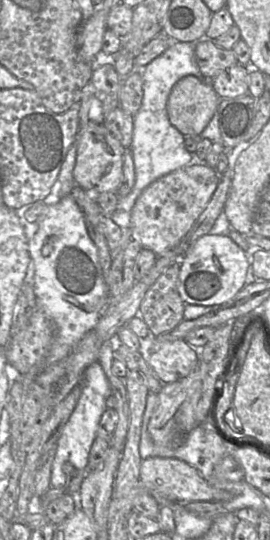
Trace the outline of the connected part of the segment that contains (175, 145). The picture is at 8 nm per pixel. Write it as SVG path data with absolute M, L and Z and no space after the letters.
M175 42L141 70L143 100L139 111L133 116L130 147L135 166L135 184L127 196L118 199L116 210L111 216L120 228L130 226L133 206L148 185L191 162L192 154L184 146L184 135L169 121L167 101L174 84L187 75L193 75L212 86L213 78L204 77L197 66L194 45L190 42Z

